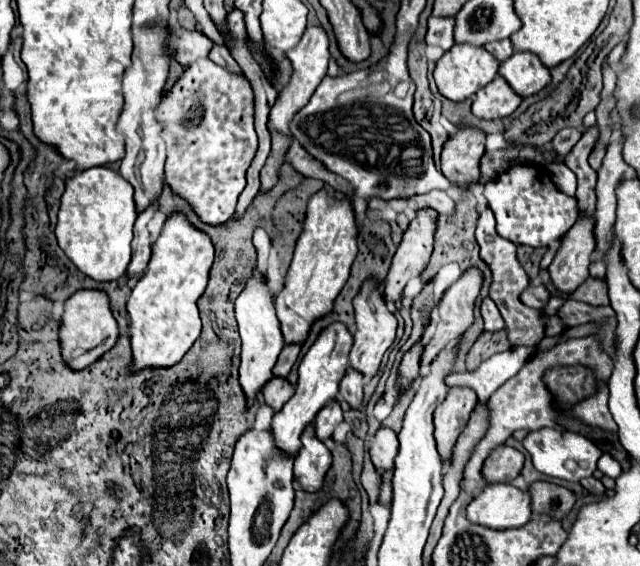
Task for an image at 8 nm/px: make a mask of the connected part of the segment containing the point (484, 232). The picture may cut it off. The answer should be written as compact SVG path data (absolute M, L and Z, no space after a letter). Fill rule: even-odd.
M489 208L485 212L481 212L481 216L479 216L475 236L477 236L479 248L481 248L481 258L489 264L489 268L493 272L493 284L491 284L489 298L497 304L497 308L505 320L505 328L509 332L509 342L513 346L537 346L545 338L545 328L539 320L539 312L529 312L529 308L519 298L521 292L529 286L529 276L519 266L517 258L513 258L513 242L497 236L495 218Z

